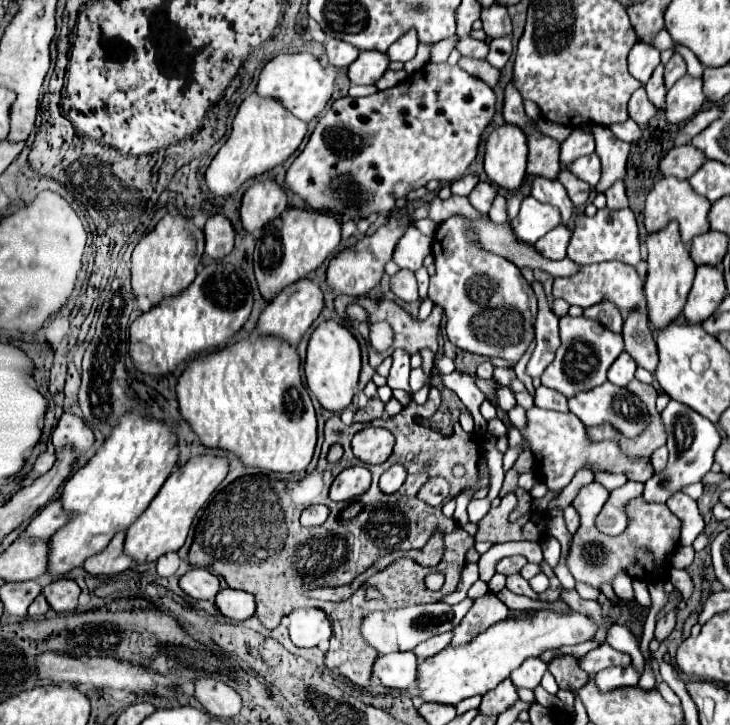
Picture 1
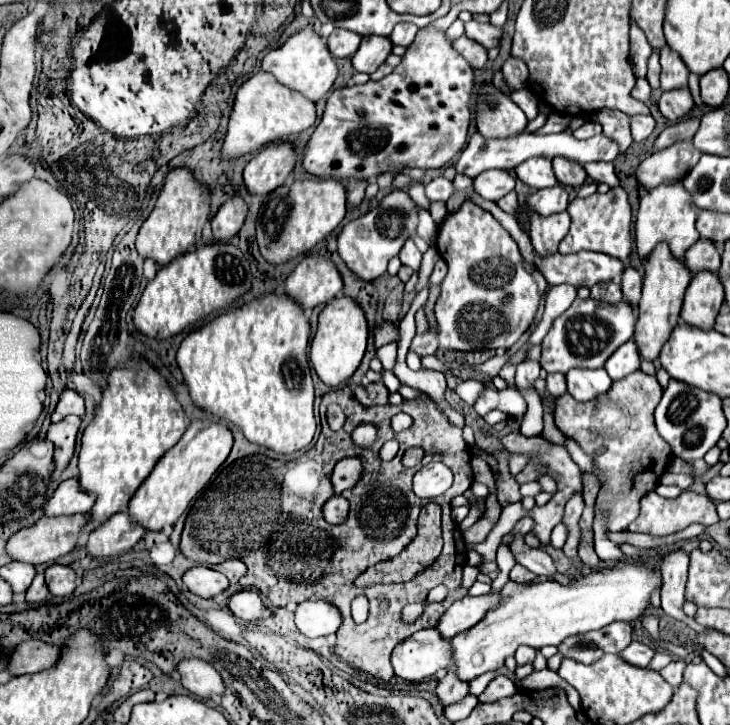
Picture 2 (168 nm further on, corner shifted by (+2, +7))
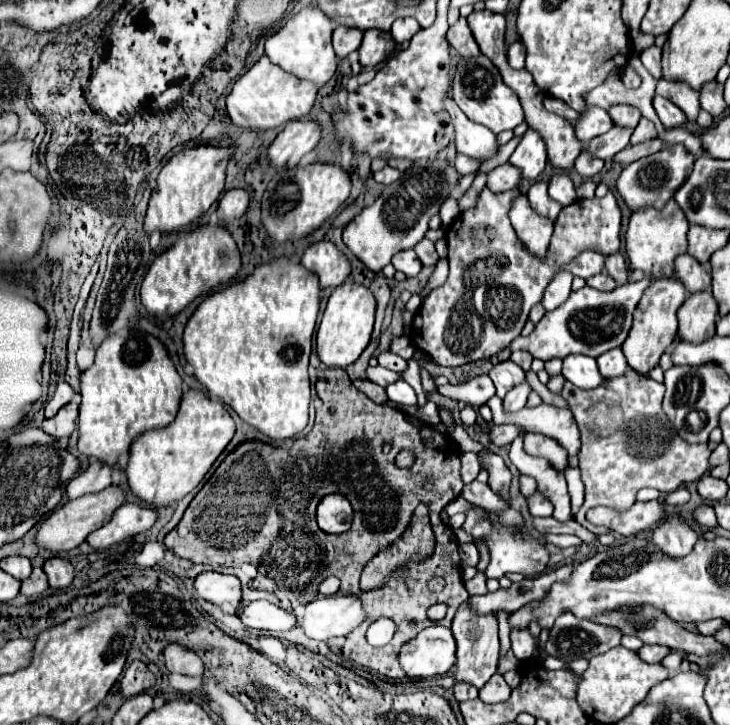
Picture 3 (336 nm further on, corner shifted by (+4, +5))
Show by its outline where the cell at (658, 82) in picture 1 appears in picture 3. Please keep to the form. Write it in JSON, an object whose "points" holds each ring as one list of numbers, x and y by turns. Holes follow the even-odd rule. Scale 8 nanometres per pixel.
{"points":[[651,45,647,49,643,49,639,53,645,69,655,77,655,79,661,79,661,47,657,45]]}

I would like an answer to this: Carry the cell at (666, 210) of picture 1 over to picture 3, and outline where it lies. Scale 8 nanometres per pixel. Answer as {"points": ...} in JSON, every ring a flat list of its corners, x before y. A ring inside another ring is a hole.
{"points":[[671,199,663,211,655,211,647,207,647,211,637,211,629,219,629,227,625,233,625,249,629,257,629,269,643,271,647,277,659,279,659,277,671,277,673,275,673,261,677,255,683,255,687,251,687,231,689,223,683,219,683,211,679,211,679,205]]}

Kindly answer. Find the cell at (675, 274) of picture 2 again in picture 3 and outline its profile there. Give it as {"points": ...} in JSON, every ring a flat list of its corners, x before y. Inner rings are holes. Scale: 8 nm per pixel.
{"points":[[671,277,671,279,653,279,651,287,639,301,633,315,635,317,633,327,623,343,627,365,633,371,639,371,639,375,647,375,659,363,659,357,665,353,665,349,673,343,677,335,677,309,683,305,685,297,687,293,683,291,683,287,679,287,679,283,675,283,675,279]]}

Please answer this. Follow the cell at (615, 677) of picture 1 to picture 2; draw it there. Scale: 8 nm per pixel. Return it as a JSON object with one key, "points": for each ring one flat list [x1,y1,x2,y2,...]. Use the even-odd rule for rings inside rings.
{"points":[[633,641,633,643,621,653,621,657,623,657,629,665,635,665,635,667,647,667,653,655,655,655,655,651,653,651,651,647,647,647,645,643,639,643,639,641]]}

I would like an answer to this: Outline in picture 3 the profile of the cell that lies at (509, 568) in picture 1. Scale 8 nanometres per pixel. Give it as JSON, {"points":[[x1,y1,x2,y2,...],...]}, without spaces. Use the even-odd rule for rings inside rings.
{"points":[[547,535,545,543,553,543,557,547,579,547,581,539,575,535]]}

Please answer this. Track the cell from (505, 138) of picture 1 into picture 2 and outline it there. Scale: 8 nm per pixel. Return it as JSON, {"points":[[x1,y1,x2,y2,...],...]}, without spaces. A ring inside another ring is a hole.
{"points":[[481,85,477,91,477,129,485,139,507,139,525,133,525,113,501,89]]}

